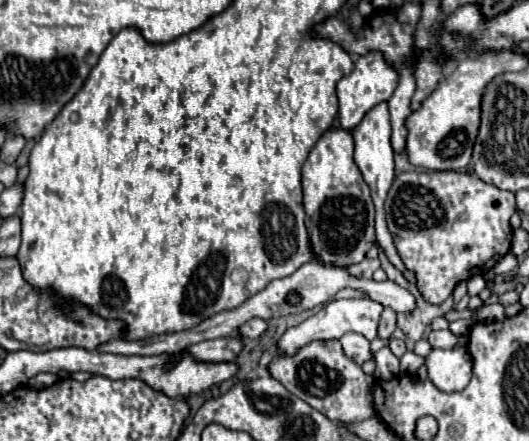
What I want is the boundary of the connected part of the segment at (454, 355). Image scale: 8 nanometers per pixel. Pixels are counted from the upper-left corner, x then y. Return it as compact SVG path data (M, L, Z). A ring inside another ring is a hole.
M459 347L459 349L433 349L433 353L425 357L425 367L429 371L429 381L439 391L451 393L451 391L461 391L469 383L473 359L471 359L471 355L465 347Z

